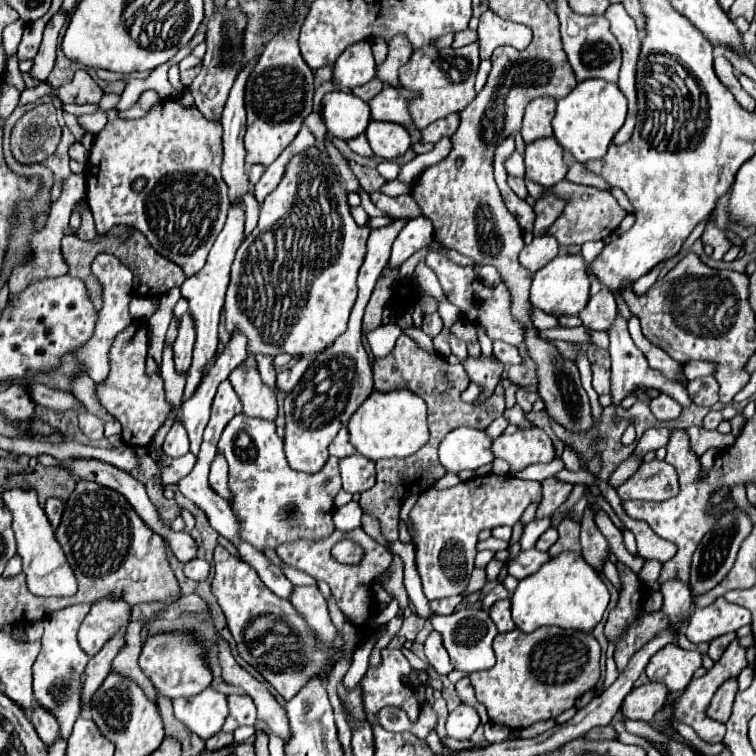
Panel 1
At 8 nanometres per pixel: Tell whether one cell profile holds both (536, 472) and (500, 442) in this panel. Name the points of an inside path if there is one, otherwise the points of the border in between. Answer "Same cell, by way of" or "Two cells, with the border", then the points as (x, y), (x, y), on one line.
Two cells, with the border (515, 475), (516, 472), (523, 470), (524, 468), (532, 464), (539, 464), (540, 462), (552, 462), (555, 459)

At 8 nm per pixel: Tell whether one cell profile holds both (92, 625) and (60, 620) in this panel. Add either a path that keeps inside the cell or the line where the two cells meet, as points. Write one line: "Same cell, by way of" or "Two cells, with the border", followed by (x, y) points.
Two cells, with the border (90, 658), (79, 647), (79, 642), (76, 640), (76, 634), (79, 632), (79, 627), (81, 626), (83, 619), (89, 614), (92, 604)

